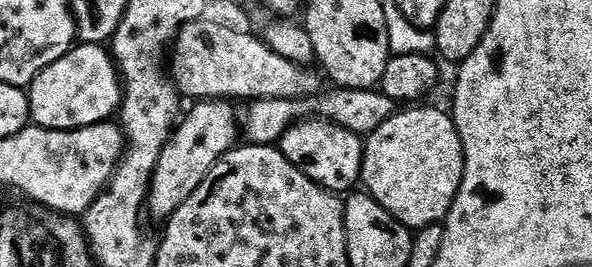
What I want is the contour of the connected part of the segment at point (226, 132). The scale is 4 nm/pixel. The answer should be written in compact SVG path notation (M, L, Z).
M213 98L199 100L191 110L187 110L170 143L162 150L158 168L154 171L148 196L149 210L152 209L163 217L173 215L181 203L188 201L188 197L196 193L200 181L204 181L210 170L239 142L240 115L238 119L238 113L232 104L231 100L225 98Z

